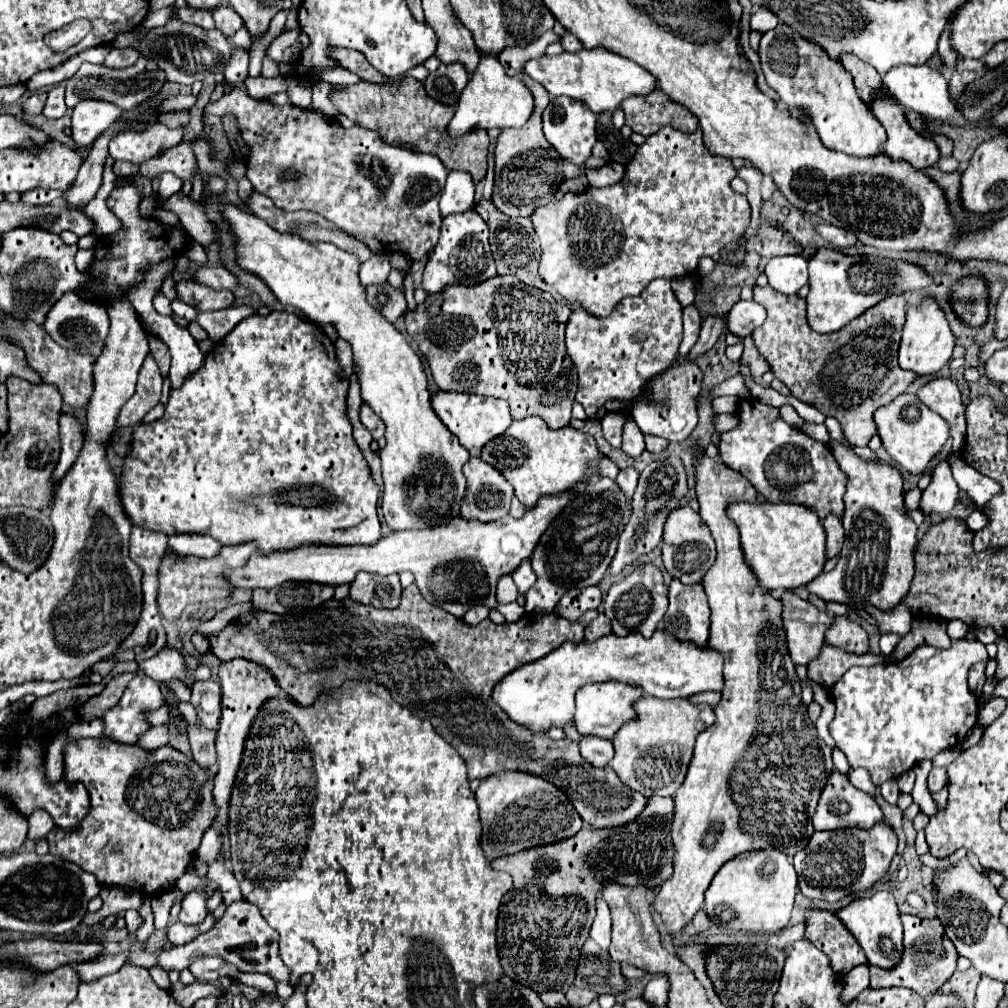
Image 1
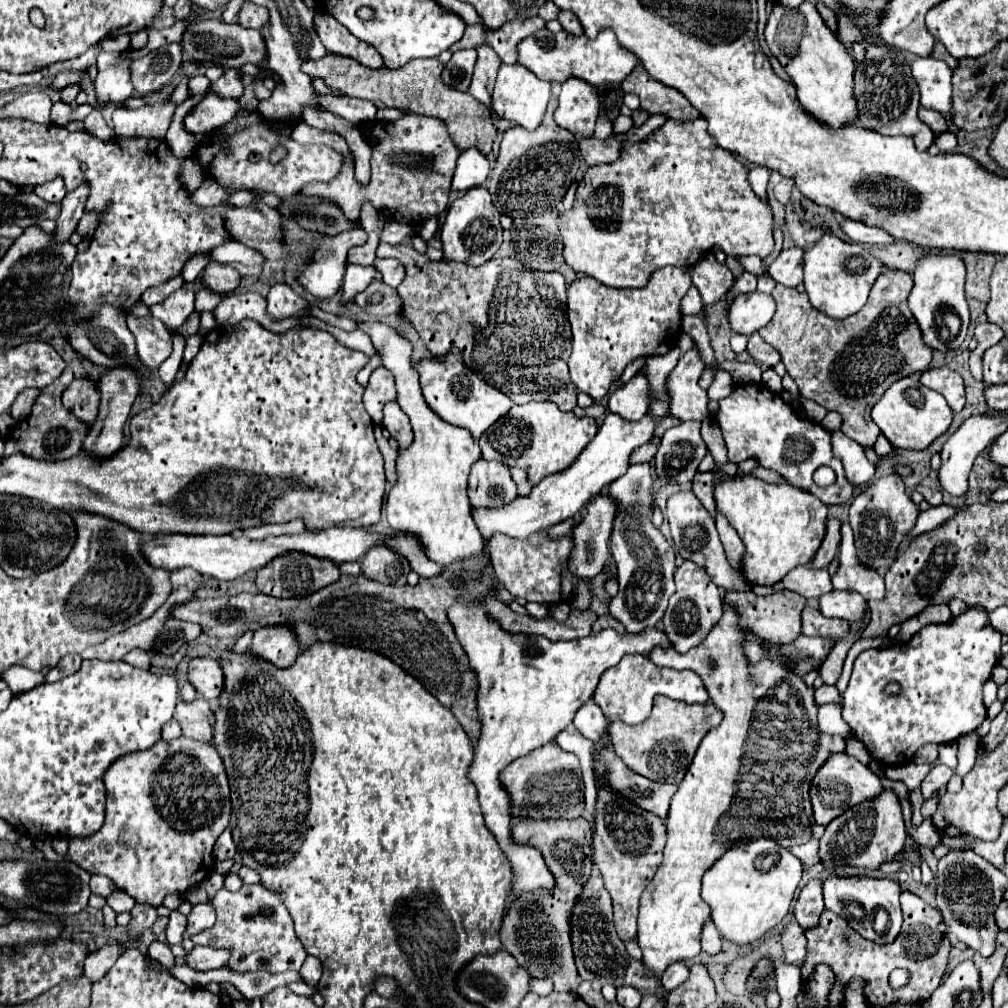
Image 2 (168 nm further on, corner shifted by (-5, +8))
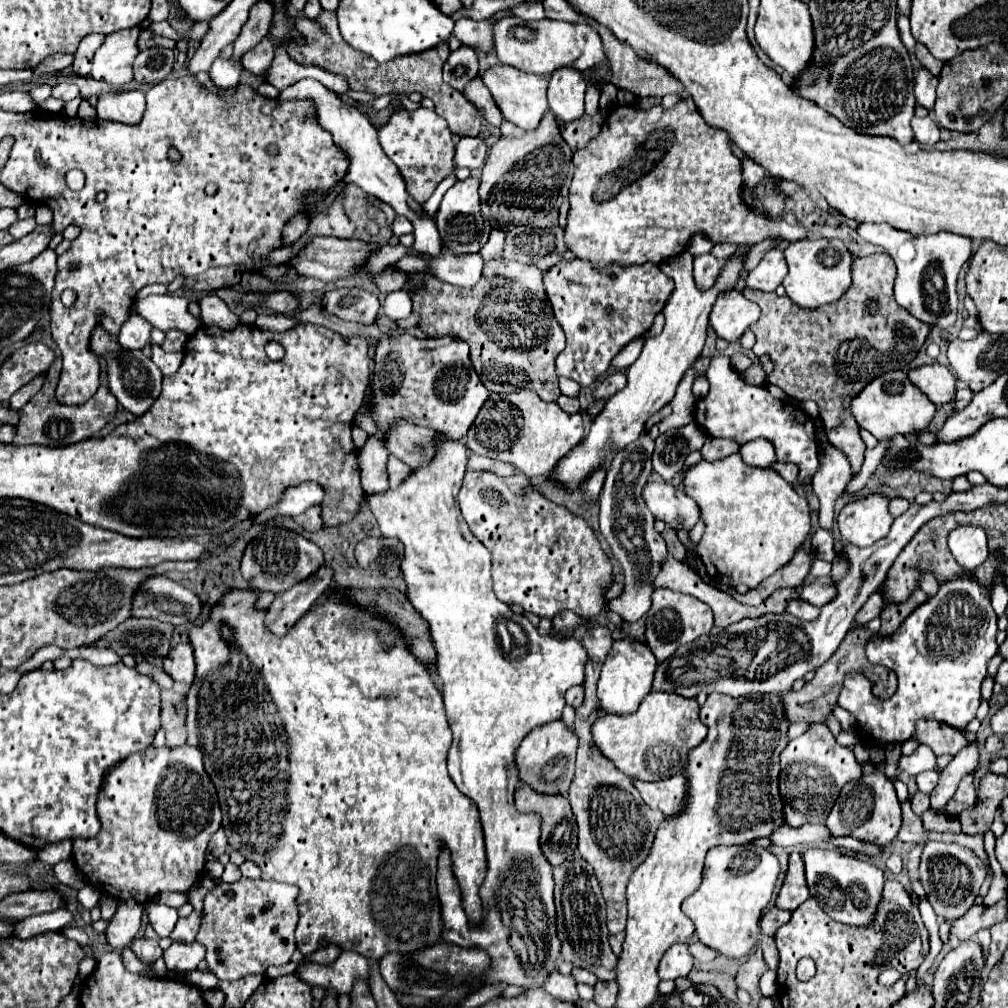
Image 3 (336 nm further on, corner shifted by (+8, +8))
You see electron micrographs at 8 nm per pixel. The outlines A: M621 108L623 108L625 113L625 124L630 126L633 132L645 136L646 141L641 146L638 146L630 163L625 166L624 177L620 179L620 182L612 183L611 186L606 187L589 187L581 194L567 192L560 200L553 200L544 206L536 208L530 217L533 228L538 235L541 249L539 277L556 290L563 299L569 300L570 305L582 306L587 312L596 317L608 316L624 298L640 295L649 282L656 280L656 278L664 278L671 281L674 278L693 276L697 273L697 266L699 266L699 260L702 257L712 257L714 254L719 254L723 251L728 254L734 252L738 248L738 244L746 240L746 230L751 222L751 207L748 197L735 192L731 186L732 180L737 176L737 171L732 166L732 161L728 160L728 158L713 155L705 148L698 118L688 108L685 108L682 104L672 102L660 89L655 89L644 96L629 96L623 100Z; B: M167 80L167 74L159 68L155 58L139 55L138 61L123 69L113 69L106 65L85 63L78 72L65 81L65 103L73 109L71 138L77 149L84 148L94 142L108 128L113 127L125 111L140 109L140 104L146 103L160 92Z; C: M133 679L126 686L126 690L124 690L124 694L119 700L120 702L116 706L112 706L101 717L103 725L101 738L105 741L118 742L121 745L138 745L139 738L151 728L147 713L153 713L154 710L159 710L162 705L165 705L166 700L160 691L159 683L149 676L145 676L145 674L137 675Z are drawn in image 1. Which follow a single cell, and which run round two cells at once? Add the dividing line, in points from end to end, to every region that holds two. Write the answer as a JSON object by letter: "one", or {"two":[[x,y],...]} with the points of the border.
{"A":{"two":[[698,129],[685,132],[665,126],[646,137]]},"B":{"two":[[73,108],[82,98],[89,97],[104,98],[125,110]]},"C":"one"}

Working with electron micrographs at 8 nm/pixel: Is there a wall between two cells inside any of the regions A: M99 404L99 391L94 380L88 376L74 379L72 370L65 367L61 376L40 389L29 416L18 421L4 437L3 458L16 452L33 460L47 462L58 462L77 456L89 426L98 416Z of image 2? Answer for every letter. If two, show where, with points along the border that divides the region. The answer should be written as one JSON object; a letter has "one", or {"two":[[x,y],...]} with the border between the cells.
{"A":{"two":[[74,379],[62,392],[61,402],[64,407],[88,426]]}}

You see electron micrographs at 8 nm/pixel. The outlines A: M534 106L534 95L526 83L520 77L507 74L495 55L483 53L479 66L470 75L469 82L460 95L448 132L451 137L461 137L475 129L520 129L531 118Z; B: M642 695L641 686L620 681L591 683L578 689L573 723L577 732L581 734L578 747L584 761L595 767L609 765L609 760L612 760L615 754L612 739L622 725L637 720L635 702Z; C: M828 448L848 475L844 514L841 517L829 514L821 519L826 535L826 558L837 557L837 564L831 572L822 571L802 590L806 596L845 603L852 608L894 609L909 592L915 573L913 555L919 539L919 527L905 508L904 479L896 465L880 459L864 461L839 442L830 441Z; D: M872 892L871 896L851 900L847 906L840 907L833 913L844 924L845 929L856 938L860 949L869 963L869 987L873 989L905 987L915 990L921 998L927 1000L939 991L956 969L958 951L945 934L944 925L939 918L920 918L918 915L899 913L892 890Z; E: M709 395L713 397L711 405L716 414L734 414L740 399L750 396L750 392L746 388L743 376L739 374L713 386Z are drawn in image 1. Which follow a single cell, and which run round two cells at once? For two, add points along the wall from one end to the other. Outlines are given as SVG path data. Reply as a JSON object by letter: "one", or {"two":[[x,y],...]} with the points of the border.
{"A":"one","B":{"two":[[581,735],[595,734],[611,739]]},"C":{"two":[[841,517],[844,540],[838,557]]},"D":{"two":[[899,913],[902,922],[902,950],[899,960],[887,969],[869,965]]},"E":{"two":[[713,398],[716,395],[727,394],[733,394],[740,398]]}}

